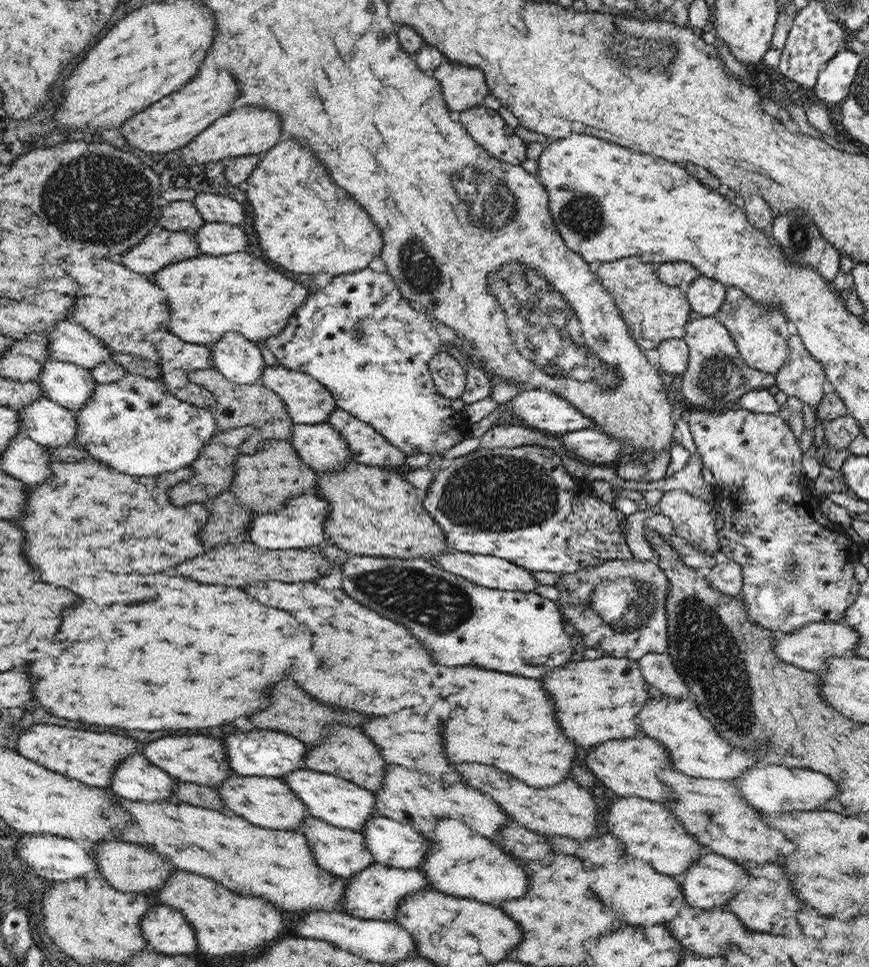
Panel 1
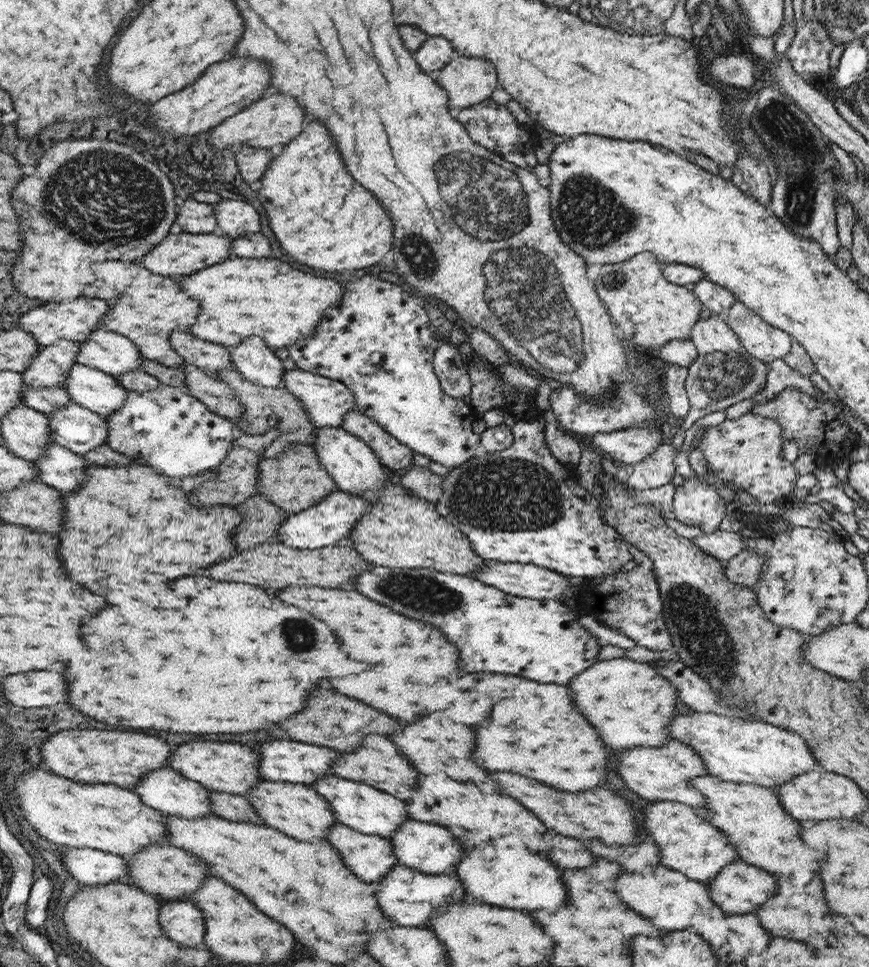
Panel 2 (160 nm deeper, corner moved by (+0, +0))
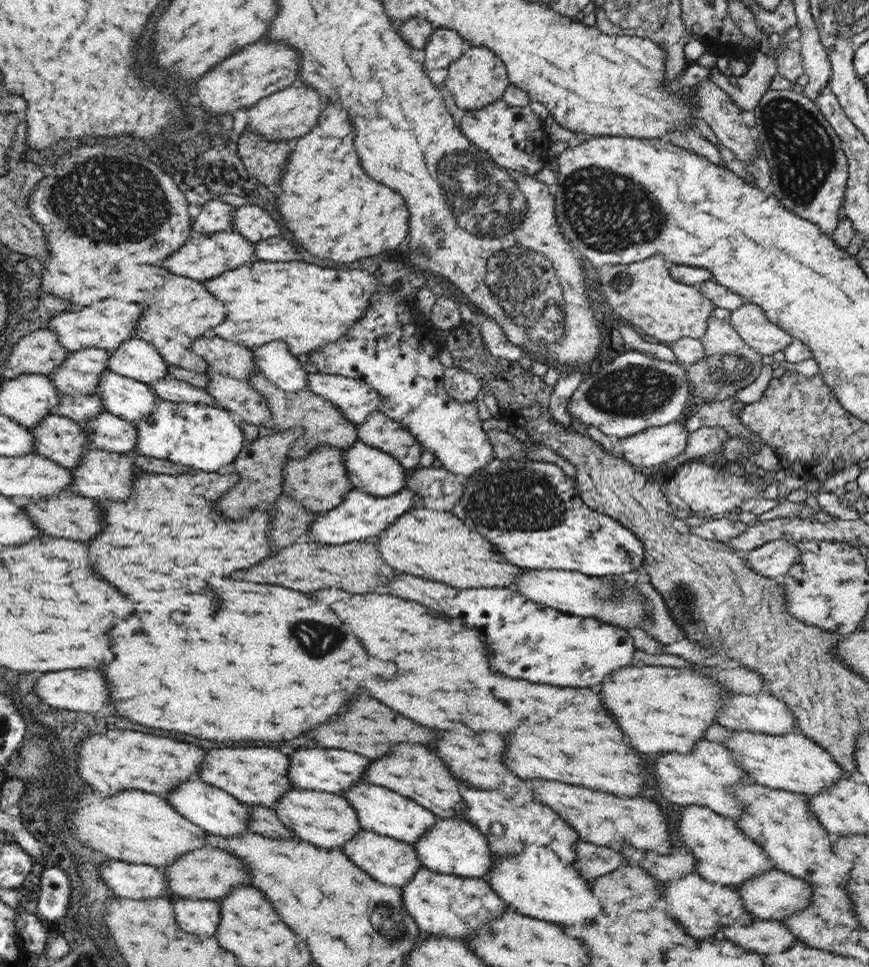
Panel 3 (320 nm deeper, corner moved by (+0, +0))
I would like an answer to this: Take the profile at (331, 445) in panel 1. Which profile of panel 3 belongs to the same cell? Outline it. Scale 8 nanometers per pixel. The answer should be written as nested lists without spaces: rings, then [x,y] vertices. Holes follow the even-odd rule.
[[[360,440],[354,441],[350,449],[342,450],[342,458],[356,490],[389,497],[405,487],[408,470],[396,458]]]

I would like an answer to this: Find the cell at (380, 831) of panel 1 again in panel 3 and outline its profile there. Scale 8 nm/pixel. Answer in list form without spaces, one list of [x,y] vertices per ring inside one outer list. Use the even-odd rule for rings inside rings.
[[[438,817],[437,823],[413,846],[421,859],[422,868],[428,868],[430,872],[453,873],[454,876],[482,879],[490,873],[495,862],[486,835],[462,818]]]

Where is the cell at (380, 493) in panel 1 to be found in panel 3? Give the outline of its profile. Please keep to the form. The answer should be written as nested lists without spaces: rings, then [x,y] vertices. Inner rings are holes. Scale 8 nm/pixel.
[[[423,506],[413,507],[398,520],[394,520],[394,523],[379,537],[377,549],[393,569],[399,573],[438,580],[444,584],[453,585],[454,588],[513,588],[523,572],[522,567],[512,564],[490,540],[462,524],[452,512],[437,511]]]

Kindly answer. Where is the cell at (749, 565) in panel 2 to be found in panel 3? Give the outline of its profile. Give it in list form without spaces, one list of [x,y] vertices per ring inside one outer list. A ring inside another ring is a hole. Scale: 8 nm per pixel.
[[[787,539],[771,540],[745,552],[748,566],[762,576],[779,579],[799,560],[799,548]]]

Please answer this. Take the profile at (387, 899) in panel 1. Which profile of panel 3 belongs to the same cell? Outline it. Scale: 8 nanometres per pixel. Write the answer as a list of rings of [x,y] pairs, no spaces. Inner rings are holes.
[[[422,867],[413,880],[402,888],[402,900],[423,933],[463,942],[474,937],[487,922],[510,910],[510,906],[498,897],[485,880],[430,872],[428,868]]]

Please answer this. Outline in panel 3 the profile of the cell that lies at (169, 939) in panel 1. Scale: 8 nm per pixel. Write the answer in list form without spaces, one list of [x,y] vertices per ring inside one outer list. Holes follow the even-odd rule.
[[[181,899],[173,904],[182,932],[201,938],[216,936],[221,923],[221,904],[211,899]]]

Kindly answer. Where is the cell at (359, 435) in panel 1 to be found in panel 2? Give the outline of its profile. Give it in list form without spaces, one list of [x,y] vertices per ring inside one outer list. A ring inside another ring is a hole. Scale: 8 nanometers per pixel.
[[[360,412],[346,414],[341,428],[352,436],[361,438],[385,467],[399,474],[413,463],[413,450],[402,444],[393,434],[386,432],[376,421]]]

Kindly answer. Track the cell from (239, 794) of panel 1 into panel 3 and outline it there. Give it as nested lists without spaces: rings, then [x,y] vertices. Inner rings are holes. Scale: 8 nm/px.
[[[291,788],[274,808],[278,818],[298,839],[316,845],[318,848],[342,848],[361,831],[357,809],[342,795],[316,790]]]

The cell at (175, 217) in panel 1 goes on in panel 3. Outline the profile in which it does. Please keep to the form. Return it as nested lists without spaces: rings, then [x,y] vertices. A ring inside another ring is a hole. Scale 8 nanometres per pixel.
[[[210,200],[202,204],[202,211],[194,219],[194,230],[199,235],[210,235],[233,231],[234,206],[220,200]]]

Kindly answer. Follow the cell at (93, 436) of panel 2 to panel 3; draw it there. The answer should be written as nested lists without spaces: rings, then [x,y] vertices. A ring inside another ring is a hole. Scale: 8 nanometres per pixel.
[[[104,412],[88,421],[79,422],[93,444],[92,449],[112,453],[128,453],[137,446],[134,423]]]

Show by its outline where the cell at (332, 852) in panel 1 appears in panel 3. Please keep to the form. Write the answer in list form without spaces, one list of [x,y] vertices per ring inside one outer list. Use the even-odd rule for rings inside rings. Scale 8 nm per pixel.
[[[361,829],[357,836],[349,843],[345,843],[341,849],[354,864],[365,870],[370,877],[376,878],[381,884],[390,887],[406,887],[406,884],[413,880],[413,876],[417,875],[417,871],[422,867],[421,859],[413,845],[364,829]]]

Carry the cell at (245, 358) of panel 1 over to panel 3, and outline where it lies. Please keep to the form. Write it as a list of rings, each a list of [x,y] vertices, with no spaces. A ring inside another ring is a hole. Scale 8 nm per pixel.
[[[272,341],[253,347],[254,362],[268,380],[288,392],[299,392],[308,385],[308,373],[290,352],[289,344]]]

